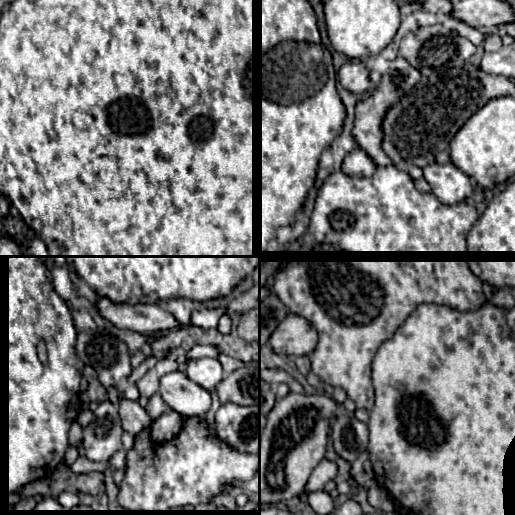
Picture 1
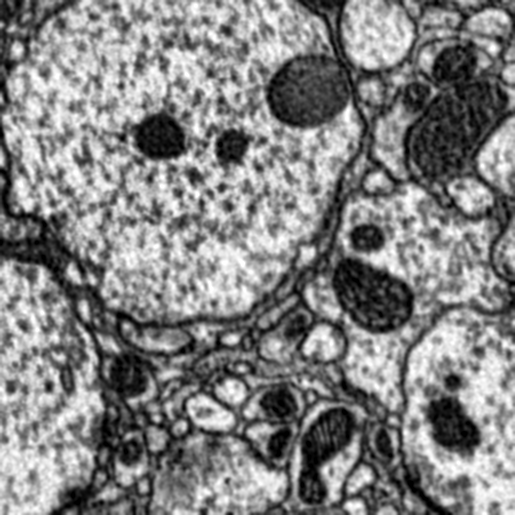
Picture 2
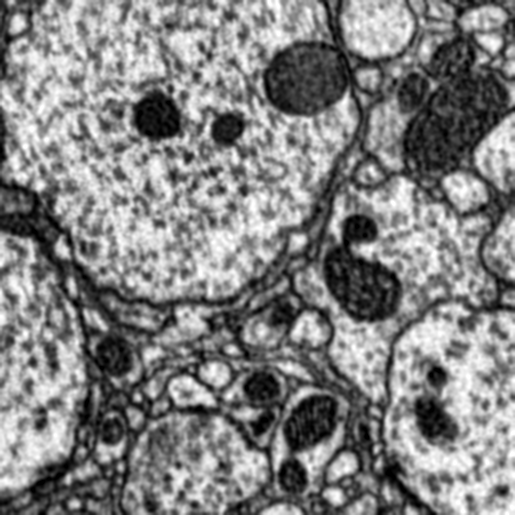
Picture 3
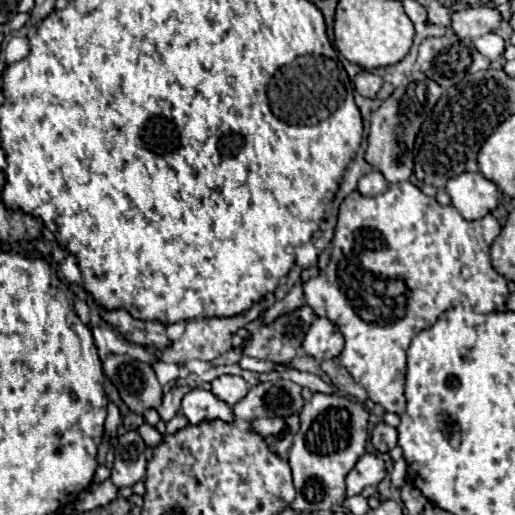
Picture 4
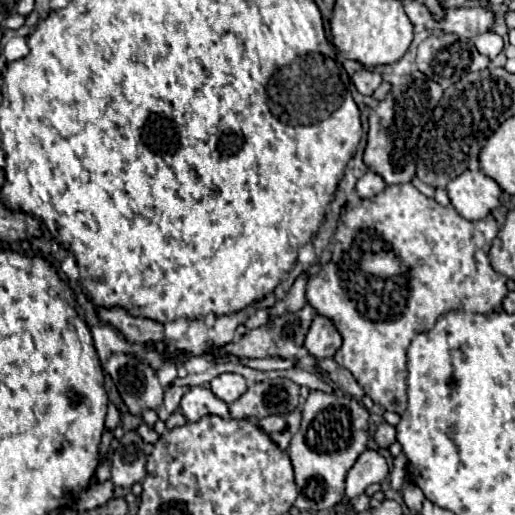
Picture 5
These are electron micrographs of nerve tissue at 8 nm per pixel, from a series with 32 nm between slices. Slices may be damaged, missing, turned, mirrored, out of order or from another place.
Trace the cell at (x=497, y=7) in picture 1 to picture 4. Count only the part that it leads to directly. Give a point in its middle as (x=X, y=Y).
(x=475, y=21)

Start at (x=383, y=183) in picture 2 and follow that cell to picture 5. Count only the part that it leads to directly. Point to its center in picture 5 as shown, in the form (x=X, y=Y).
(x=370, y=186)

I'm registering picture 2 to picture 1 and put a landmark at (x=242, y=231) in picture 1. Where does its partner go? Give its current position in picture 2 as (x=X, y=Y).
(x=277, y=247)

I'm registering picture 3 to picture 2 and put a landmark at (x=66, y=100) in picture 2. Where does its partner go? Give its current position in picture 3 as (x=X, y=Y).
(x=64, y=76)

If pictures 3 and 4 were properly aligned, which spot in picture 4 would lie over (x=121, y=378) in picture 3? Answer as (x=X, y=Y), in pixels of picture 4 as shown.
(x=137, y=399)

